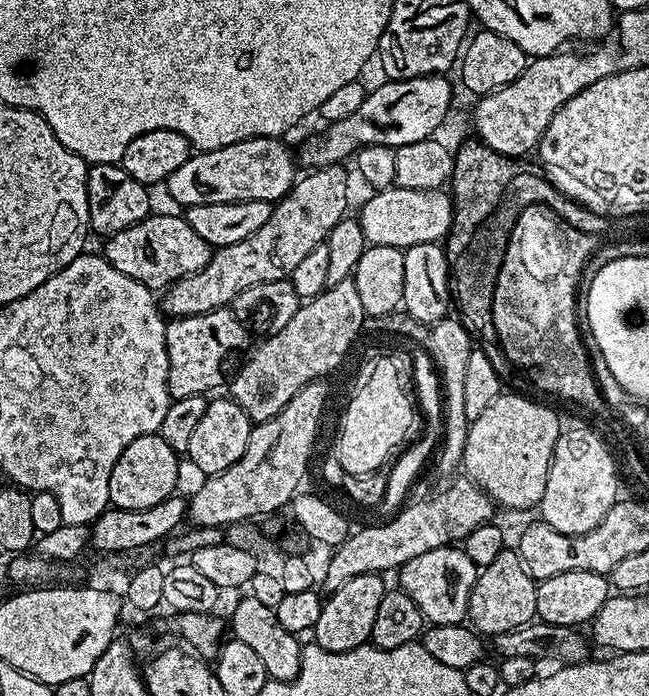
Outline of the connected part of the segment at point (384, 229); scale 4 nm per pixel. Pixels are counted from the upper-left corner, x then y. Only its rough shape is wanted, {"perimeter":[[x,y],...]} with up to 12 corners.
{"perimeter":[[439,188],[373,191],[358,213],[369,245],[443,241],[452,198]]}

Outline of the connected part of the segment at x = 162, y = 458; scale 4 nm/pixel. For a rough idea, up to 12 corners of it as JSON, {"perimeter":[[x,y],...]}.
{"perimeter":[[162,437],[134,438],[110,470],[121,512],[176,492],[180,460]]}

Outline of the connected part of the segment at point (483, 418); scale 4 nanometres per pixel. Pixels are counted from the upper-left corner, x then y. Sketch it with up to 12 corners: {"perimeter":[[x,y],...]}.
{"perimeter":[[502,394],[468,425],[462,468],[535,509],[562,423]]}

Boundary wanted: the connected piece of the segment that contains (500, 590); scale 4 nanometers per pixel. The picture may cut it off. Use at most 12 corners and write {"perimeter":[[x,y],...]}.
{"perimeter":[[516,550],[479,569],[467,619],[488,638],[533,623],[536,586]]}

